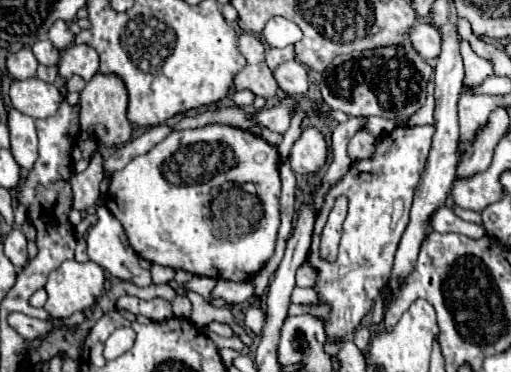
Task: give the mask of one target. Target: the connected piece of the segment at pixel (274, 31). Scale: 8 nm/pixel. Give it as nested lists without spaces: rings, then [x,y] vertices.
[[[274,17],[266,23],[264,31],[262,31],[264,39],[268,41],[270,47],[288,47],[294,45],[302,39],[302,31],[298,29],[298,25],[294,25],[294,21],[288,21],[284,17]]]

